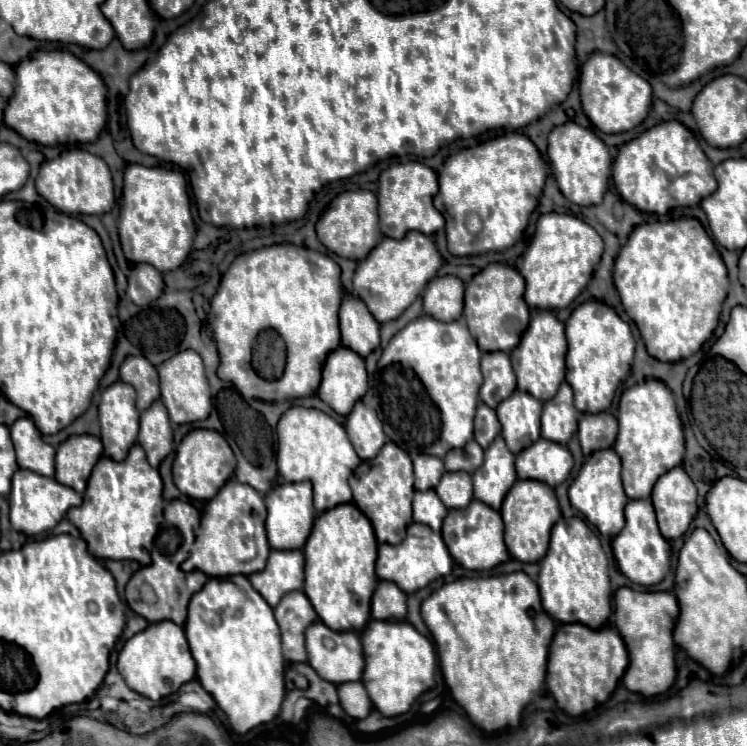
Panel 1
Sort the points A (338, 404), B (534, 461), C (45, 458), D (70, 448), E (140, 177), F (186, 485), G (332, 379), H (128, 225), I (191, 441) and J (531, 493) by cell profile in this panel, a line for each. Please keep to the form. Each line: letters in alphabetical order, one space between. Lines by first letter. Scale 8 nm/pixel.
A G
B
C
D
E H
F I
J

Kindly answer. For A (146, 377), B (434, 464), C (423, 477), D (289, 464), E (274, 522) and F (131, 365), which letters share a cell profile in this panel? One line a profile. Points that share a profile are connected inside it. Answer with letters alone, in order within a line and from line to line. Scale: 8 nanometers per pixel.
A F
B C
D
E

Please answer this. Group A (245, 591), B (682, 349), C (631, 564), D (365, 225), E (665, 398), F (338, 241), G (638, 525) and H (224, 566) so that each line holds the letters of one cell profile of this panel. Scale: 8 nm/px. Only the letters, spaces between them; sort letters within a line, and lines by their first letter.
A
B
C G
D F
E
H

